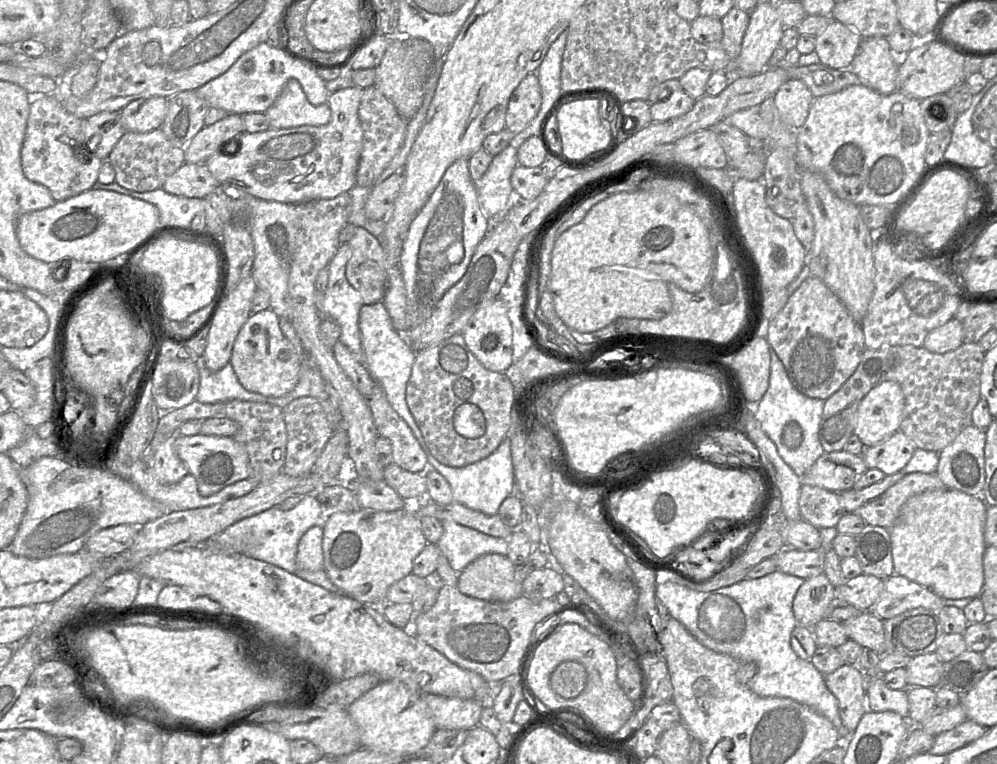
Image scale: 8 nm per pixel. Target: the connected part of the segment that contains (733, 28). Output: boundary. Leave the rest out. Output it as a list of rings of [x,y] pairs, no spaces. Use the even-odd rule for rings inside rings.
[[[736,7],[721,19],[723,37],[720,41],[725,52],[736,59],[741,51],[742,40],[750,20],[750,13]]]

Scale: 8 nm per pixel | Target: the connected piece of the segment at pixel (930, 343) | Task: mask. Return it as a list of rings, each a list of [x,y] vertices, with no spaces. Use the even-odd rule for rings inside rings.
[[[952,318],[931,330],[924,340],[923,347],[932,353],[944,354],[957,349],[963,343],[963,324]]]

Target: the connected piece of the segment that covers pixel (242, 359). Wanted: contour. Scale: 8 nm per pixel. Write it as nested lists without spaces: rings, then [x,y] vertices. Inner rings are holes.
[[[270,308],[248,317],[234,341],[229,362],[238,381],[246,390],[264,396],[283,396],[290,392],[299,380],[299,354],[283,335],[279,327],[279,316]]]

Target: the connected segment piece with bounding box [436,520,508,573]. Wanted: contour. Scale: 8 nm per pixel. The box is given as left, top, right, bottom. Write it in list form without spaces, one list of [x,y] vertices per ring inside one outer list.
[[[444,520],[441,523],[444,531],[436,545],[457,573],[482,555],[507,555],[507,539],[484,534],[454,521]]]

